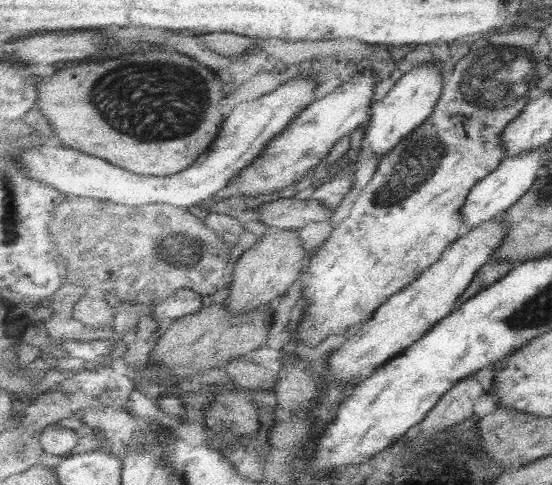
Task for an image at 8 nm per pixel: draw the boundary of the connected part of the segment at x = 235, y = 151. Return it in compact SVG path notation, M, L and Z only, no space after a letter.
M303 74L294 81L284 83L270 95L238 105L222 125L221 133L211 144L209 151L202 154L188 169L174 175L132 173L130 170L126 171L126 168L112 165L109 160L43 140L36 140L32 151L17 155L17 165L22 167L28 177L60 189L66 195L91 197L134 207L153 203L169 203L178 207L199 206L213 195L218 195L218 191L222 191L224 187L230 187L237 175L258 159L270 141L278 137L305 107L316 100L316 87L309 75Z

